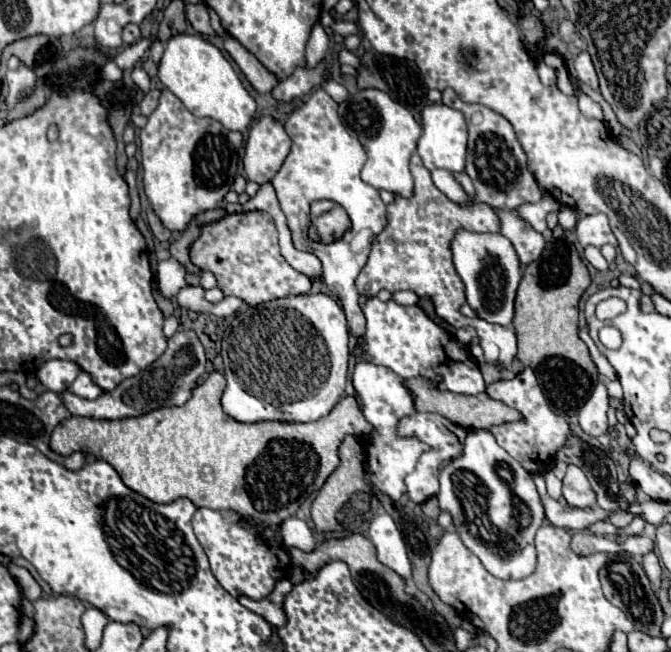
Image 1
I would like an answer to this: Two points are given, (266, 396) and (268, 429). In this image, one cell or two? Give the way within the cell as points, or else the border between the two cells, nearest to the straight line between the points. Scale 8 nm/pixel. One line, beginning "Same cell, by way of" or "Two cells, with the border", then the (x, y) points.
Two cells, with the border (223, 371), (227, 379), (227, 387), (222, 395), (222, 407), (225, 414), (232, 416), (235, 420), (246, 423), (263, 420), (312, 422), (322, 417)

